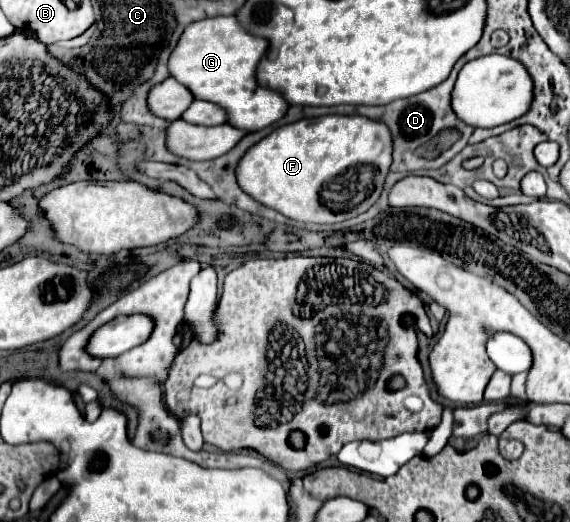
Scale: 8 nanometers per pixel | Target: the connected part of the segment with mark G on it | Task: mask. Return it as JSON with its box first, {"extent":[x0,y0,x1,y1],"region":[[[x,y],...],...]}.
{"extent":[169,17,289,133],"region":[[[237,17],[201,19],[183,31],[175,51],[169,57],[169,71],[177,81],[191,87],[195,99],[223,105],[231,117],[231,125],[253,133],[277,123],[289,109],[289,103],[279,91],[261,87],[255,77],[257,65],[267,47],[269,41],[251,35],[245,27],[241,27]]]}

